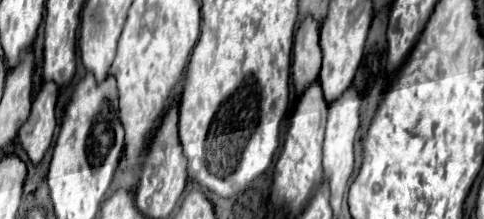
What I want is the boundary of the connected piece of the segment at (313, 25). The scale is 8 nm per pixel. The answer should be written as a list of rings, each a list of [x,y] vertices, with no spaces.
[[[306,17],[294,35],[292,47],[292,81],[298,93],[318,79],[320,61],[322,55],[318,45],[318,23],[312,17]]]

